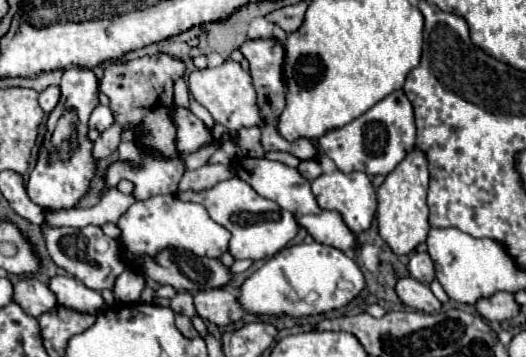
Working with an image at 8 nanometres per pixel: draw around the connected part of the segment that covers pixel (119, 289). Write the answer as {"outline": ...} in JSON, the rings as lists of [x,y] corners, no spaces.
{"outline":[[[126,268],[116,278],[112,292],[114,292],[114,298],[118,304],[132,304],[132,302],[140,302],[140,294],[142,294],[144,286],[146,286],[144,276],[134,272],[132,268]]]}

